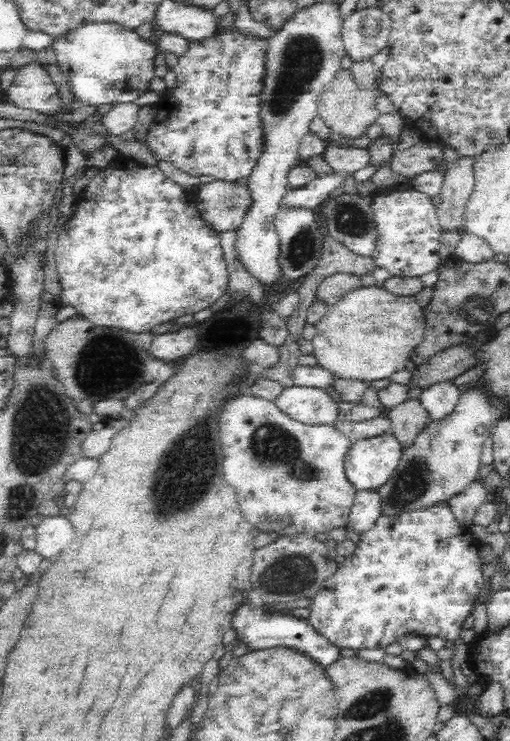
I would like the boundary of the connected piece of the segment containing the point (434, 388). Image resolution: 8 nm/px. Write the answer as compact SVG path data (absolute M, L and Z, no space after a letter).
M446 378L424 386L420 400L424 408L430 412L430 418L442 418L452 412L452 408L460 398L460 392L462 392L462 386L458 388L454 384L454 378Z

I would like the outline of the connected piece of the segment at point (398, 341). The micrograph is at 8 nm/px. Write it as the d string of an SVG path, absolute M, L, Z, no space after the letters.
M370 286L352 290L330 308L316 324L312 344L320 368L328 370L334 378L360 380L368 384L372 380L386 380L394 372L404 370L412 352L422 342L424 332L426 316L416 298L396 296L384 286Z

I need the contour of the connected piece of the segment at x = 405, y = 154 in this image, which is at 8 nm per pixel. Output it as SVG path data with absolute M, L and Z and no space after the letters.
M422 140L412 148L398 150L392 158L392 170L404 178L416 178L424 172L436 170L444 160L444 148L436 142Z

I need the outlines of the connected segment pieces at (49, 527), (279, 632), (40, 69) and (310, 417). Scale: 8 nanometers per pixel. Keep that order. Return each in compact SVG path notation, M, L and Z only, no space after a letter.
M50 516L42 518L42 522L36 526L36 554L40 554L44 560L52 560L58 554L62 554L68 544L74 538L74 530L64 516Z
M246 604L244 608L240 608L236 612L236 618L234 618L234 630L238 632L238 640L244 640L250 650L260 650L260 648L272 648L272 646L294 646L298 648L300 652L312 656L320 666L328 668L328 666L336 666L336 662L340 662L340 646L328 642L328 638L320 636L314 626L308 622L308 620L298 620L294 616L284 616L280 612L264 612L262 610L262 604L260 606L252 606L252 604Z
M40 62L26 64L14 72L12 86L8 88L8 100L14 108L34 110L42 116L50 116L58 112L58 96L56 84L52 82L48 68Z
M290 386L284 388L274 404L280 412L286 412L290 418L308 426L330 426L330 422L340 414L338 404L328 396L326 388Z

